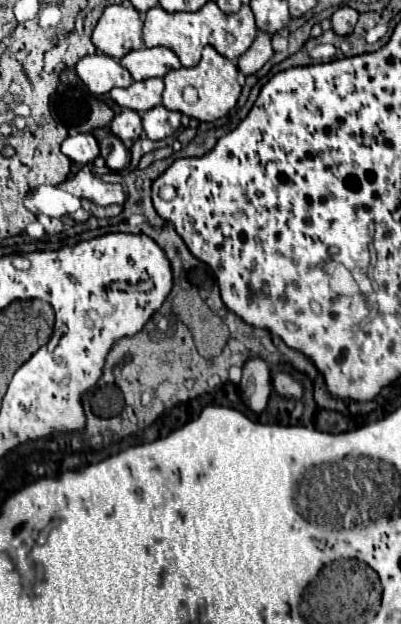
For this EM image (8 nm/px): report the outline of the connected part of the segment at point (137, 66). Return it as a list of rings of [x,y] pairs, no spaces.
[[[165,46],[131,50],[119,62],[131,72],[133,80],[147,80],[153,76],[163,78],[169,70],[175,70],[181,66],[177,54]]]

